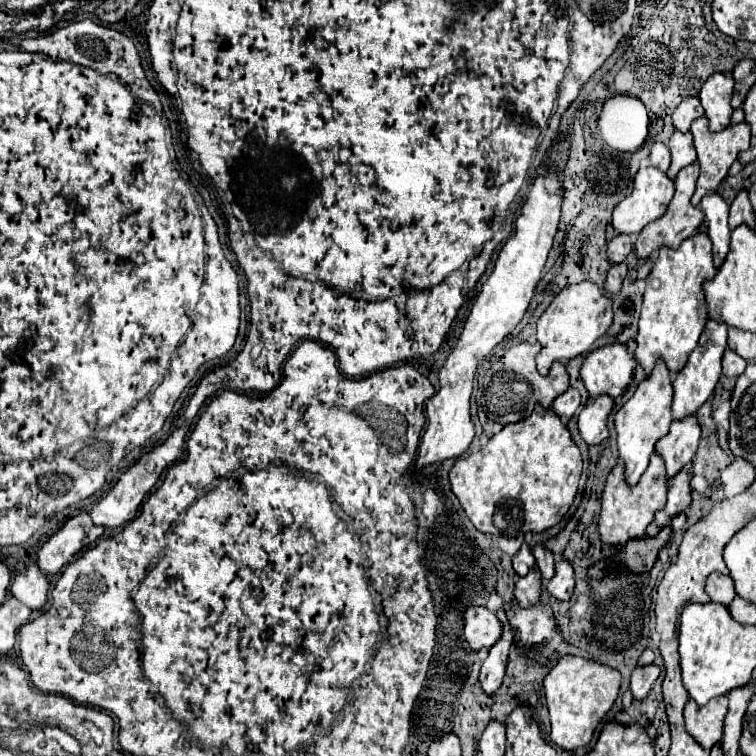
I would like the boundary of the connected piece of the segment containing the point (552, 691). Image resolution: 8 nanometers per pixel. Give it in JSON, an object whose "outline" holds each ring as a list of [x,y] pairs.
{"outline":[[[563,656],[543,680],[543,692],[551,720],[551,740],[563,750],[575,750],[587,746],[593,738],[597,724],[615,704],[619,684],[621,674],[617,670],[597,664],[593,660]]]}

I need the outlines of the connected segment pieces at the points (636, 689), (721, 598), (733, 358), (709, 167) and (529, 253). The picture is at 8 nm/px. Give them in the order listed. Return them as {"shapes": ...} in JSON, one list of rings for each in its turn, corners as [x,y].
{"shapes":[[[[657,664],[633,668],[633,672],[631,672],[631,692],[633,692],[633,696],[637,700],[643,700],[649,694],[653,682],[659,678],[659,674],[661,674],[661,668]]],[[[713,572],[707,578],[705,590],[707,590],[707,594],[711,596],[713,602],[719,602],[719,604],[725,604],[725,606],[737,596],[731,576],[725,576],[725,574],[719,574],[719,572]]],[[[733,350],[725,352],[725,356],[723,356],[723,374],[725,376],[735,376],[737,378],[739,374],[743,374],[745,366],[747,366],[747,362],[741,356],[737,356]]],[[[701,116],[691,124],[691,134],[693,134],[695,150],[697,150],[697,162],[701,166],[701,174],[697,178],[697,190],[695,190],[693,198],[691,198],[693,206],[697,206],[701,202],[701,198],[707,192],[713,192],[721,184],[721,180],[727,176],[731,164],[737,160],[737,152],[741,152],[741,150],[745,150],[745,146],[749,146],[749,126],[745,126],[745,122],[741,122],[741,124],[729,126],[725,130],[721,130],[721,132],[711,134],[707,130],[707,118]]],[[[547,174],[533,182],[523,212],[515,222],[515,232],[501,248],[491,276],[481,286],[471,306],[471,312],[465,320],[457,344],[453,346],[443,368],[439,370],[439,390],[425,402],[427,430],[417,450],[415,468],[425,468],[447,458],[457,458],[469,448],[475,436],[475,428],[469,414],[469,398],[473,392],[473,376],[477,364],[521,322],[523,314],[527,312],[529,302],[535,294],[535,286],[541,278],[541,270],[547,262],[547,254],[553,246],[553,236],[557,232],[561,216],[561,204],[563,186],[559,184],[555,174]]]]}

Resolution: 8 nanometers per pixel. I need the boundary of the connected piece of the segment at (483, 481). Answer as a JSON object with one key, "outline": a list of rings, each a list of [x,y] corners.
{"outline":[[[535,406],[529,418],[503,426],[503,430],[495,434],[479,452],[459,458],[449,470],[451,492],[457,496],[471,524],[483,534],[507,538],[515,538],[525,532],[543,532],[559,524],[575,500],[579,476],[581,476],[579,448],[571,440],[571,434],[561,424],[559,416],[553,410],[541,406]]]}

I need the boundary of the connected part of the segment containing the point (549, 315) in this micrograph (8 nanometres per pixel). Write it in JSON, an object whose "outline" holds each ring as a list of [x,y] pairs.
{"outline":[[[579,282],[563,288],[549,308],[537,320],[537,340],[541,344],[541,352],[537,354],[537,370],[545,376],[553,362],[567,362],[575,356],[589,350],[589,346],[601,338],[613,322],[611,300],[603,294],[603,290],[593,282]]]}

